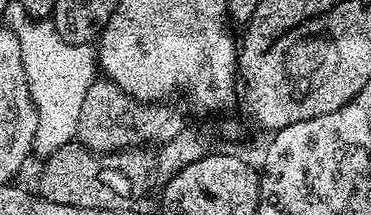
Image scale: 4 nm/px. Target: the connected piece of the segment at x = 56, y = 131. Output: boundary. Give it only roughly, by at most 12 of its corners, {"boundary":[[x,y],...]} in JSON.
{"boundary":[[53,19],[19,31],[38,115],[32,152],[78,135],[96,52],[64,42]]}

